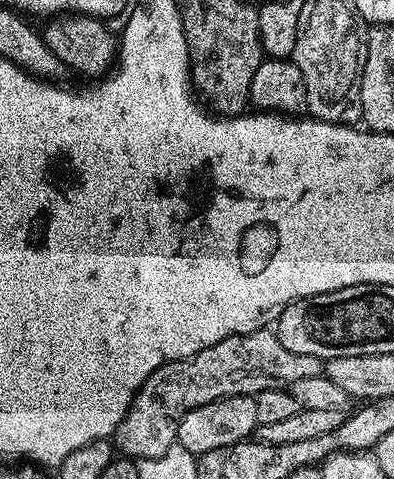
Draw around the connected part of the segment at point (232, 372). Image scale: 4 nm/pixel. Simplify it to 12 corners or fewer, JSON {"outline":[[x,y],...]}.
{"outline":[[272,329],[165,362],[115,435],[124,457],[158,458],[191,408],[288,388],[323,373]]}

